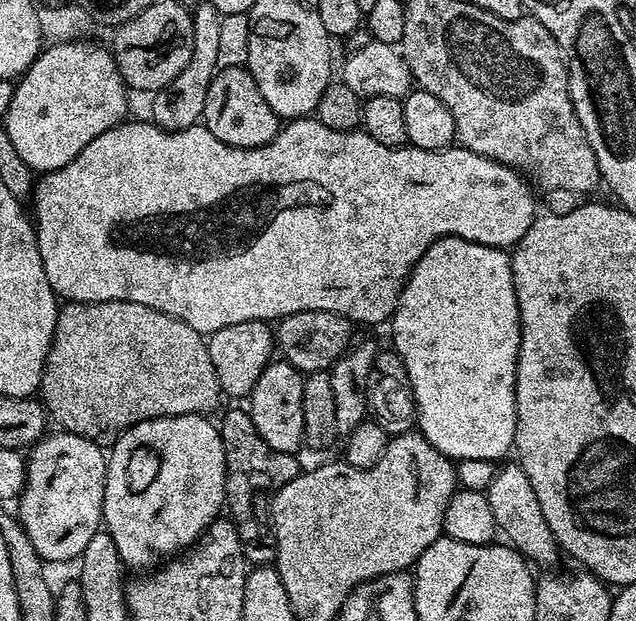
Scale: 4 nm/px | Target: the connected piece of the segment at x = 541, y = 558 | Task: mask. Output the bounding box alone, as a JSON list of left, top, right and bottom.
[486,463,562,565]

